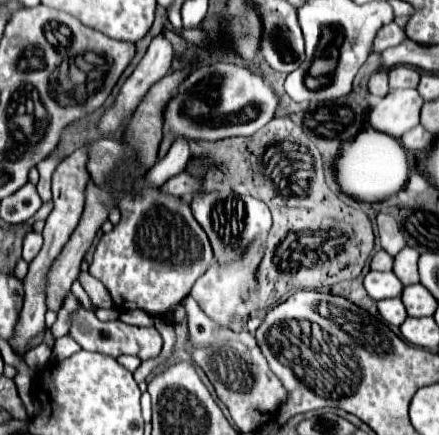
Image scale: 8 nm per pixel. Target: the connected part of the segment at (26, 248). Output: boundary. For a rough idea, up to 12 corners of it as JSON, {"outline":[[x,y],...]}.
{"outline":[[27,233],[23,241],[23,259],[33,261],[41,251],[41,233]]}

